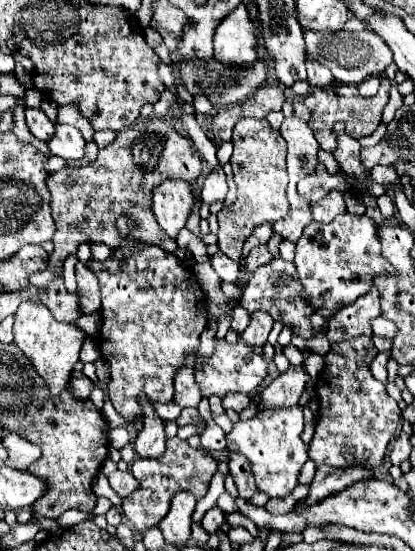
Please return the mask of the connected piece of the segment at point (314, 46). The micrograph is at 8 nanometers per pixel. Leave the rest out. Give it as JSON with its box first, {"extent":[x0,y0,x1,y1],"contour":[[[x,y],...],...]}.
{"extent":[305,29,393,85],"contour":[[[309,29],[305,31],[305,53],[315,57],[315,61],[325,63],[331,67],[331,73],[335,81],[345,83],[345,85],[359,85],[361,81],[383,75],[387,65],[393,63],[391,49],[387,49],[387,43],[381,37],[375,37],[375,33],[367,31],[339,31],[339,33],[311,33]]]}

